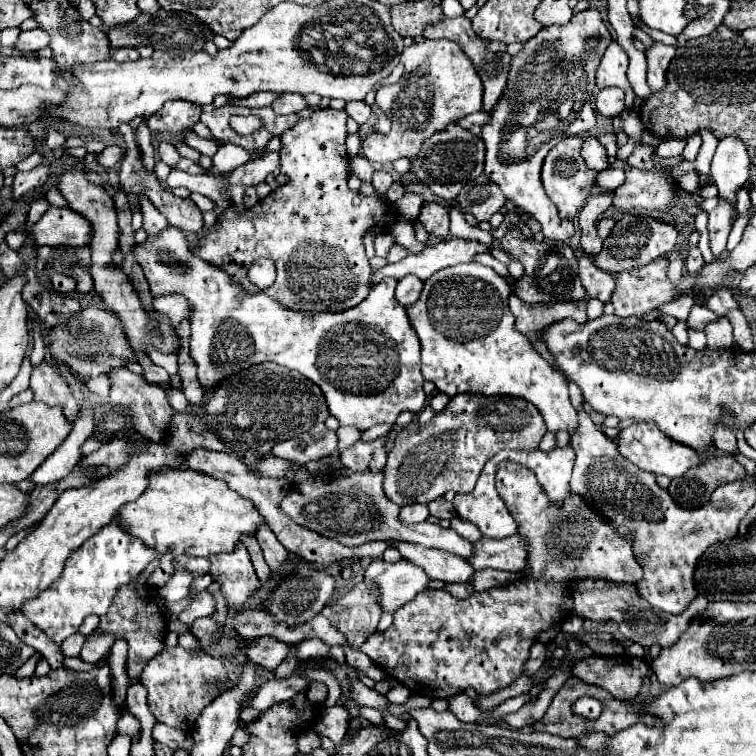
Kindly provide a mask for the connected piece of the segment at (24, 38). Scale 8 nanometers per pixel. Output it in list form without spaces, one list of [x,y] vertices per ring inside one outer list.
[[[31,29],[31,31],[23,31],[19,35],[13,49],[17,49],[17,51],[37,51],[41,47],[47,47],[47,43],[49,43],[49,35],[43,29]]]

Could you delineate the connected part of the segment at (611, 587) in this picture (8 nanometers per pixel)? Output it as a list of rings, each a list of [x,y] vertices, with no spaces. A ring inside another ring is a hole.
[[[581,579],[575,585],[575,609],[573,609],[573,613],[579,617],[585,617],[585,619],[593,619],[593,621],[607,621],[607,619],[617,621],[625,639],[631,639],[643,647],[661,645],[665,649],[665,647],[675,645],[675,641],[679,641],[683,631],[687,631],[687,625],[691,625],[691,619],[695,617],[695,613],[703,611],[705,607],[707,607],[707,599],[703,595],[699,595],[689,605],[687,611],[683,611],[679,615],[669,615],[669,613],[655,609],[643,597],[639,597],[639,591],[635,589],[635,585]]]

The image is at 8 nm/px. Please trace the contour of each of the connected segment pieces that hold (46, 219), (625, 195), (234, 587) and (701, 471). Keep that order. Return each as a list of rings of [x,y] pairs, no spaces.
[[[50,206],[31,231],[37,245],[87,245],[91,241],[89,221],[69,207]]]
[[[625,169],[625,183],[615,191],[615,207],[633,213],[633,207],[645,207],[647,211],[669,211],[673,205],[671,181],[663,179],[659,173]]]
[[[243,543],[237,545],[237,549],[227,555],[209,557],[209,561],[211,561],[209,571],[213,579],[221,585],[221,593],[225,595],[231,607],[243,605],[243,601],[247,601],[249,595],[261,587]]]
[[[711,455],[701,461],[699,467],[683,473],[683,477],[671,479],[669,493],[681,507],[701,507],[719,485],[741,479],[743,473],[745,467],[739,465],[733,455]]]

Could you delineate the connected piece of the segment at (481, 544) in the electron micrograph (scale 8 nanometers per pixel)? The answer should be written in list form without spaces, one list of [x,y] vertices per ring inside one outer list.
[[[511,535],[507,539],[479,539],[475,545],[475,553],[467,559],[473,569],[497,569],[517,573],[525,567],[525,545],[519,535]]]

